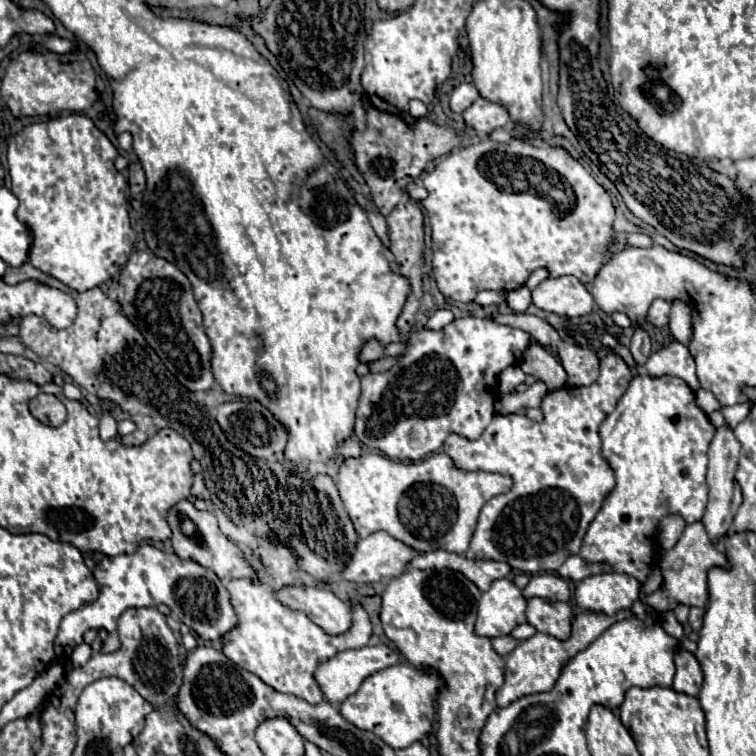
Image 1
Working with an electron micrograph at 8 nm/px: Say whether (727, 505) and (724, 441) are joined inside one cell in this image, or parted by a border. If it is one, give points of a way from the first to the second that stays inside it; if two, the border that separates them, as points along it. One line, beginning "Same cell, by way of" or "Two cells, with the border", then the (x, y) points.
Same cell, by way of (720, 472)

